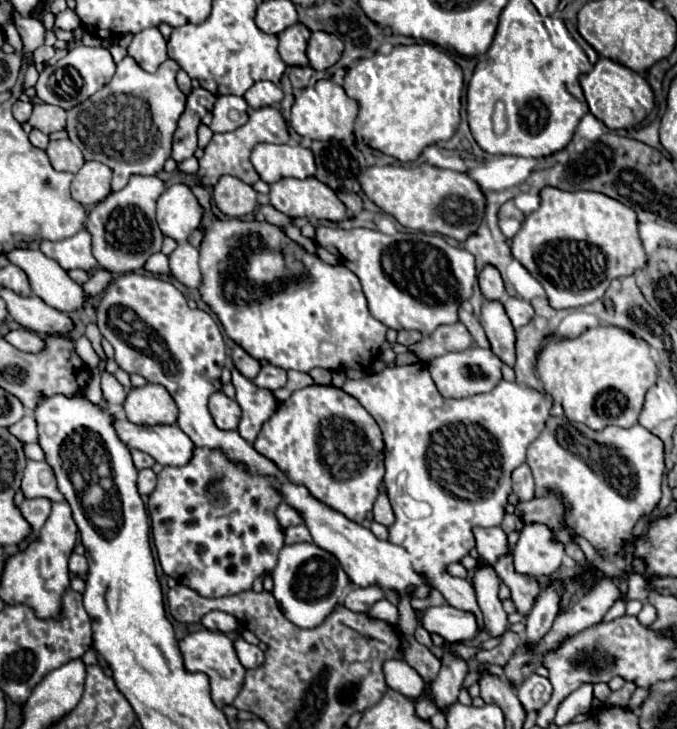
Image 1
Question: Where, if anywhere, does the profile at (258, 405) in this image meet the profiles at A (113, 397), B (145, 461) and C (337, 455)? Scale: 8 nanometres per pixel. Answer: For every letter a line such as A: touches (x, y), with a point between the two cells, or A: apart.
A: apart
B: apart
C: touches (264, 423)

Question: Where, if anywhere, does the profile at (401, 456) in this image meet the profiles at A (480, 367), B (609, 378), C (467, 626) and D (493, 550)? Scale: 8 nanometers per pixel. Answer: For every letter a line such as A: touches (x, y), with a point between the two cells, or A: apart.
A: touches (458, 397)
B: touches (549, 396)
C: touches (466, 611)
D: touches (482, 527)

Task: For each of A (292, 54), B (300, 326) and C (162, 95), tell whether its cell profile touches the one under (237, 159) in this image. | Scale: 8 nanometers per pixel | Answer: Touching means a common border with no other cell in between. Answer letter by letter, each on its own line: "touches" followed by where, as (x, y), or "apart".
A: apart
B: touches (204, 186)
C: apart

